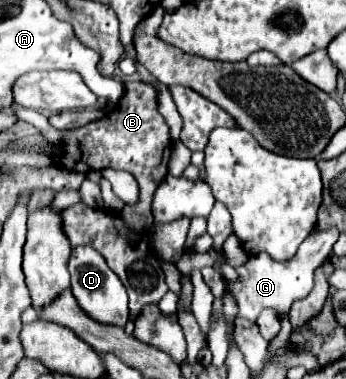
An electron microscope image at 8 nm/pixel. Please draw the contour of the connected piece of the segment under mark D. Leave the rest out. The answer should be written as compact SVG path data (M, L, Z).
M77 246L71 252L69 260L69 274L71 274L71 292L79 302L79 308L101 324L109 326L125 326L127 324L127 292L125 286L119 282L117 274L107 266L105 258L93 246Z

